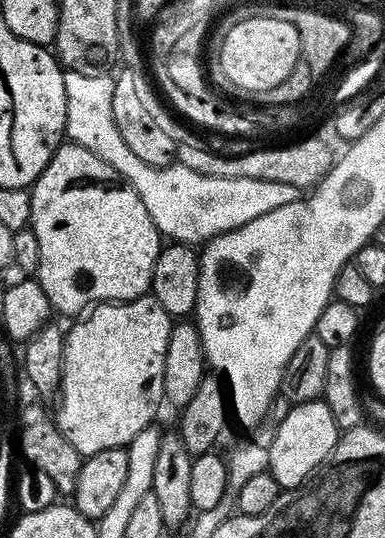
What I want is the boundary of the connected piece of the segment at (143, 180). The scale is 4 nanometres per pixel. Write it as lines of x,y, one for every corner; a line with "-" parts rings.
65,70
64,84
66,85
65,136
82,149
94,153
94,157
106,161
106,165
110,165
119,173
121,179
134,189
134,193
138,193
142,205
146,205
146,213
150,213
150,221
154,221
154,225
165,240
200,245
213,239
215,235
222,235
226,231
233,231
254,221
254,217
262,217
262,213
270,213
282,205
290,205
294,200
301,198
301,188
294,185
282,185
282,181
258,181
250,177
223,179
213,175
200,175
194,169
190,169
178,161
173,161
168,167
146,165
146,161
134,157
132,150
126,146
126,141
122,141
122,133
118,133
118,125
114,125
112,106
114,105
115,89
114,78
111,74
87,75

